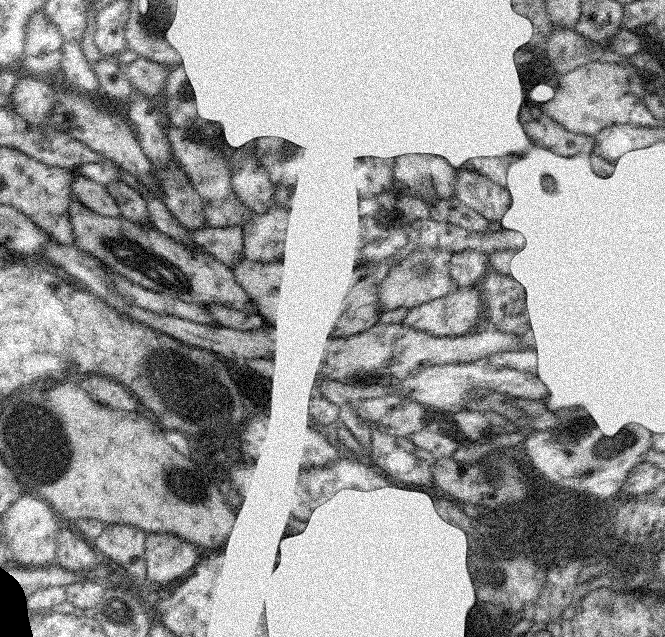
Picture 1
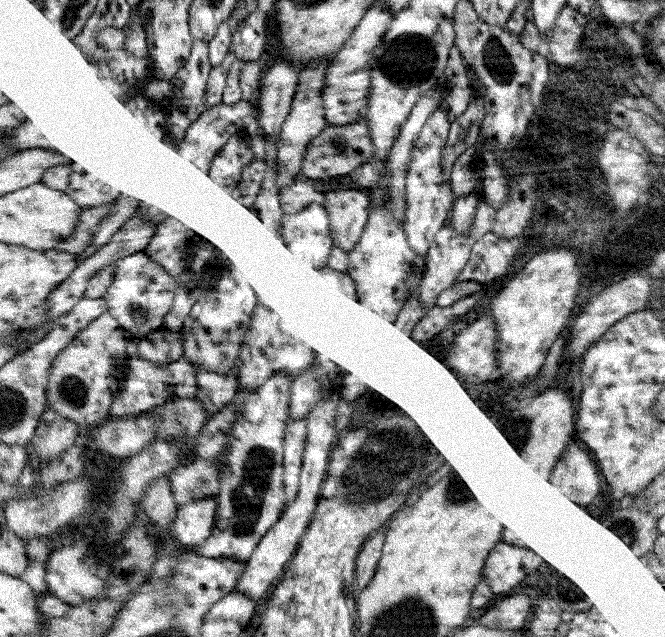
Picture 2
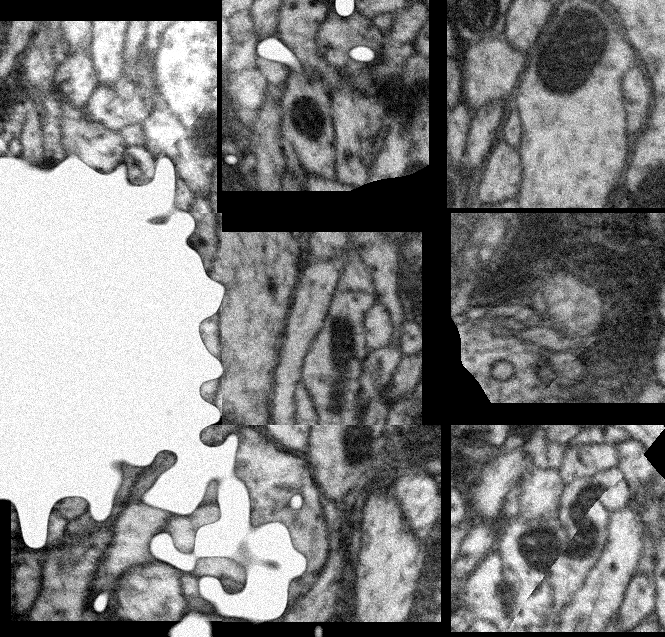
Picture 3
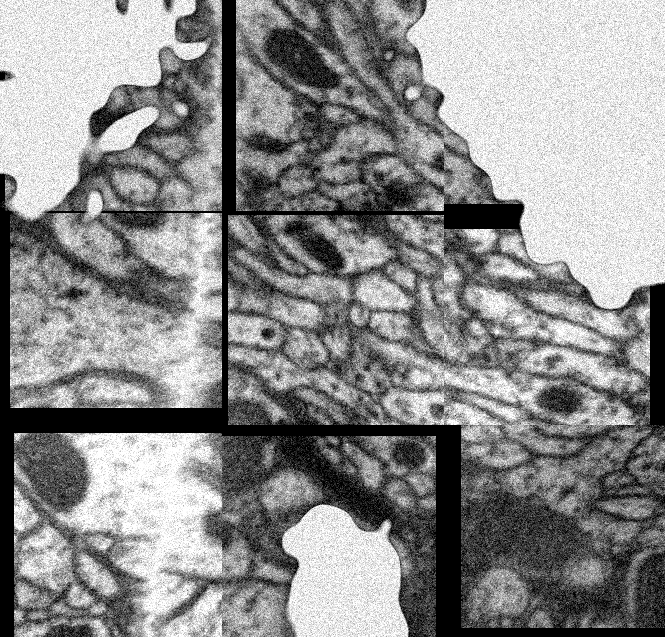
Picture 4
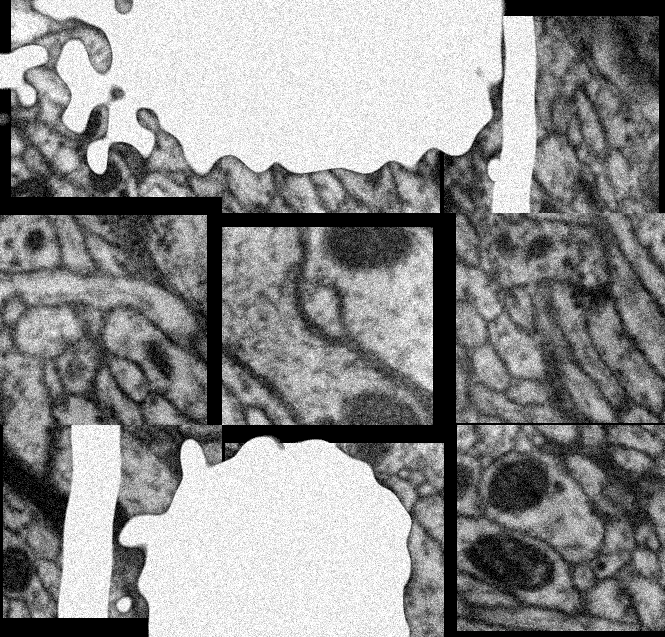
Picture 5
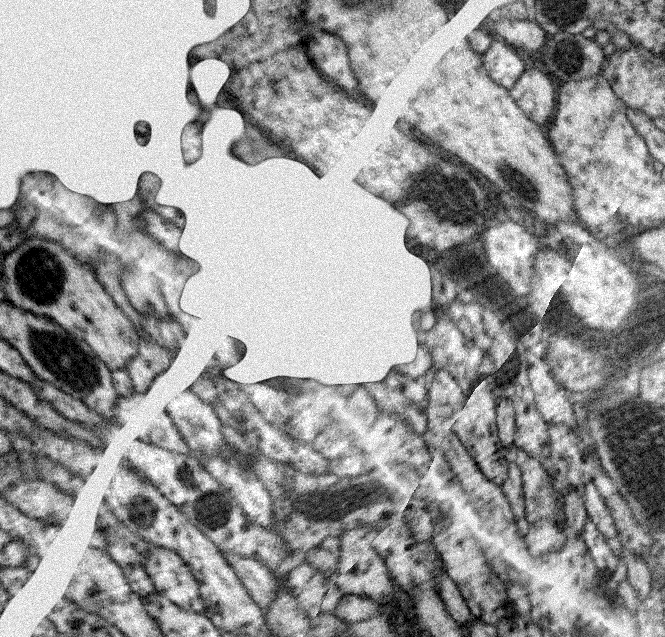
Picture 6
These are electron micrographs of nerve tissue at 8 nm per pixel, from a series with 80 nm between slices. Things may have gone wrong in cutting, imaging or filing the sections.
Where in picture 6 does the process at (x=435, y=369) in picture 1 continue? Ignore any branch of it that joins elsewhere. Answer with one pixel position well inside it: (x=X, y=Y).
(x=474, y=414)

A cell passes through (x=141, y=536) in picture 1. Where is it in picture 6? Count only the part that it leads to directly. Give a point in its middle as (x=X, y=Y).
(x=504, y=67)

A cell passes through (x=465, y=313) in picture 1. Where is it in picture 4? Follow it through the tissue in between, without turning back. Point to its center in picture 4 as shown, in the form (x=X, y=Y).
(x=398, y=327)

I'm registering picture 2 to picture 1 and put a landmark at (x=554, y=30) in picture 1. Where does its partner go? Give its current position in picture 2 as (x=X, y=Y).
(x=114, y=50)

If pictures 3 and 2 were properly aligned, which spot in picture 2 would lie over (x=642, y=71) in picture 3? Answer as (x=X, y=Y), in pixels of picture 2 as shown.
(x=359, y=582)

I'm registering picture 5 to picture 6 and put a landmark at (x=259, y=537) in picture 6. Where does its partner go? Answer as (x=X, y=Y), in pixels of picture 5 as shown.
(x=470, y=274)

